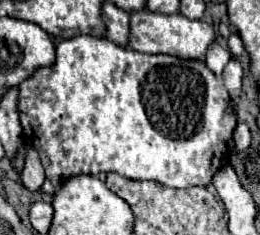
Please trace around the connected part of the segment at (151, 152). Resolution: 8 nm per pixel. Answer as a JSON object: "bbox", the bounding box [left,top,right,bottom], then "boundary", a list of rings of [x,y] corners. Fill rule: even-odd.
{"bbox":[19,35,243,187],"boundary":[[[75,35],[71,39],[63,39],[57,45],[57,55],[55,55],[55,63],[49,67],[37,67],[33,71],[31,77],[27,77],[25,81],[21,81],[19,89],[19,115],[21,115],[21,127],[25,133],[25,139],[31,147],[37,149],[41,163],[45,167],[45,175],[47,179],[55,185],[61,185],[65,179],[87,173],[87,175],[99,175],[99,173],[109,173],[115,171],[127,179],[151,179],[157,181],[161,185],[167,187],[191,187],[191,185],[209,185],[213,175],[221,169],[223,163],[227,163],[227,151],[229,151],[229,139],[231,133],[237,125],[237,117],[227,115],[225,107],[227,107],[227,97],[239,99],[241,93],[241,77],[243,77],[243,65],[239,59],[231,59],[223,71],[221,77],[215,77],[205,63],[201,61],[189,61],[189,59],[179,59],[179,57],[171,57],[171,55],[147,55],[147,53],[139,53],[133,49],[123,49],[119,45],[113,45],[109,39],[105,37],[91,37],[91,35]]]}

